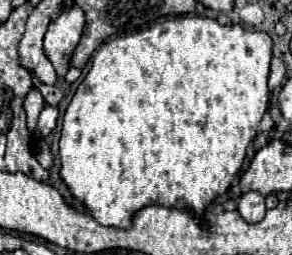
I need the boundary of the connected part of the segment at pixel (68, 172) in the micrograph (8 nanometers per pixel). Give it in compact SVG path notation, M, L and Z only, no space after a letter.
M176 16L166 22L160 22L148 30L136 31L110 38L104 42L94 60L92 68L78 86L70 106L66 108L64 120L62 120L62 136L60 136L60 178L72 192L72 196L82 202L90 214L100 222L102 226L114 226L114 228L130 228L132 216L152 204L164 206L164 208L178 208L178 210L192 210L196 218L202 218L208 204L214 202L216 196L222 196L234 178L238 176L246 148L258 134L260 120L268 108L268 72L270 72L270 60L272 60L272 38L266 32L246 30L244 26L232 24L232 26L220 26L214 18L206 16Z

